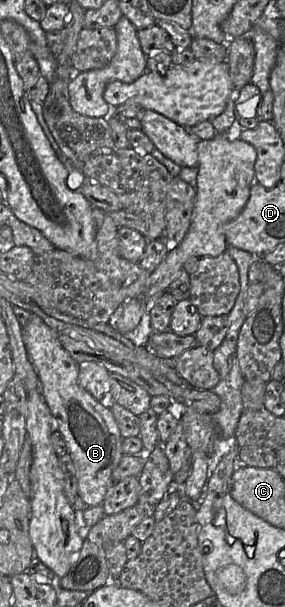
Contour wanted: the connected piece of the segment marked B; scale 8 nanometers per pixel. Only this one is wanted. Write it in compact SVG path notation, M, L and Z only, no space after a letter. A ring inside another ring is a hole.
M39 316L22 328L28 355L37 370L40 391L68 446L78 479L79 494L85 506L102 505L114 485L112 472L123 456L122 436L108 407L100 403L78 381L79 363L62 347L59 333L50 328Z

